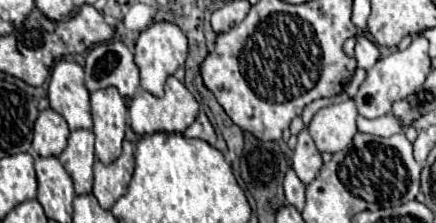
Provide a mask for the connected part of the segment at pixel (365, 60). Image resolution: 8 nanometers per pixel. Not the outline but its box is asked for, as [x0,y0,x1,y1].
[355,35,379,69]

